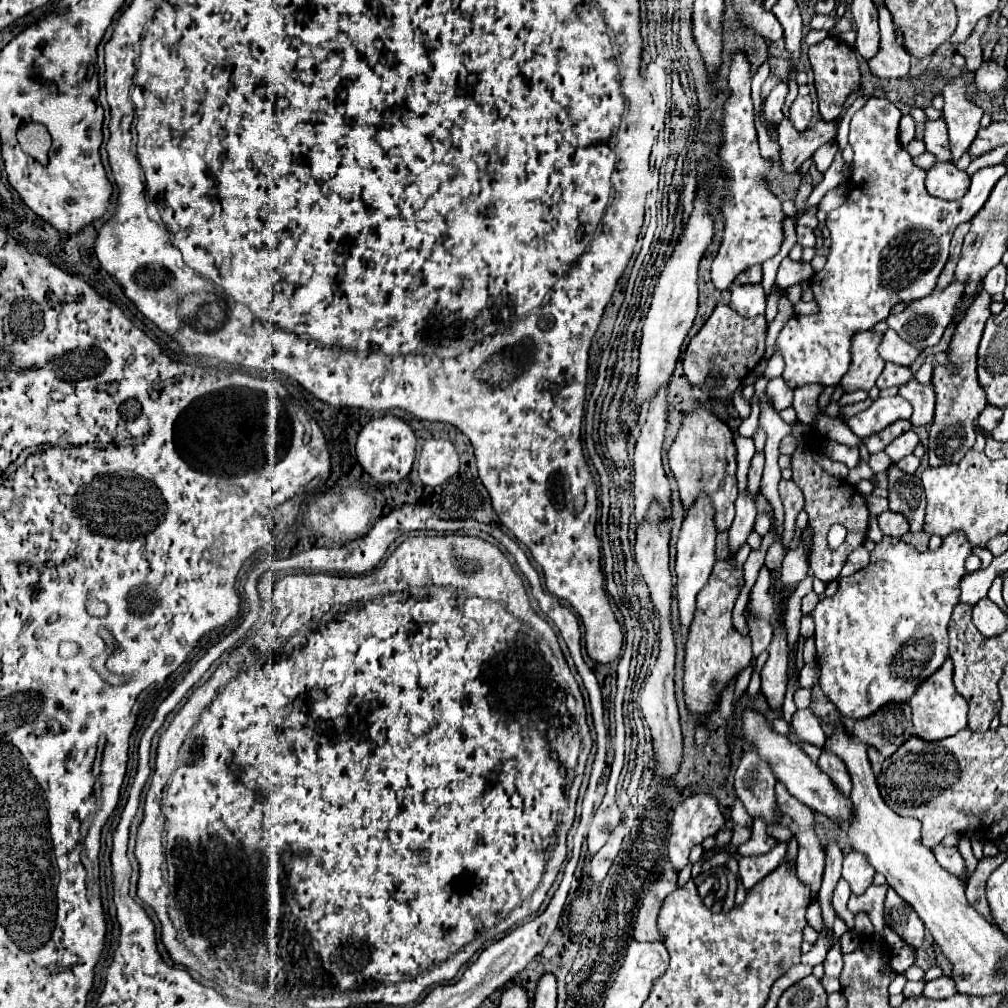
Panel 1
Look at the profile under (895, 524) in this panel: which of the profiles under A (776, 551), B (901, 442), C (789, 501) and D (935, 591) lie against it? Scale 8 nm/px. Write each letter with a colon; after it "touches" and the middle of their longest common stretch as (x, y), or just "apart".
A: apart
B: apart
C: apart
D: touches (892, 536)

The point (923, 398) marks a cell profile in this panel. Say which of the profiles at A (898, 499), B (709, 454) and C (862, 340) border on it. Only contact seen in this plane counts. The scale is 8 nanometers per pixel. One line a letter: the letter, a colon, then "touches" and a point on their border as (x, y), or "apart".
A: apart
B: apart
C: apart

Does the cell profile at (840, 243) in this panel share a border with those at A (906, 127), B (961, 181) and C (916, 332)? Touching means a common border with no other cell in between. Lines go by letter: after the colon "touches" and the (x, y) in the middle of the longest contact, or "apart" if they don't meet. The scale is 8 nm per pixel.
A: touches (899, 132)
B: touches (944, 198)
C: touches (921, 298)

